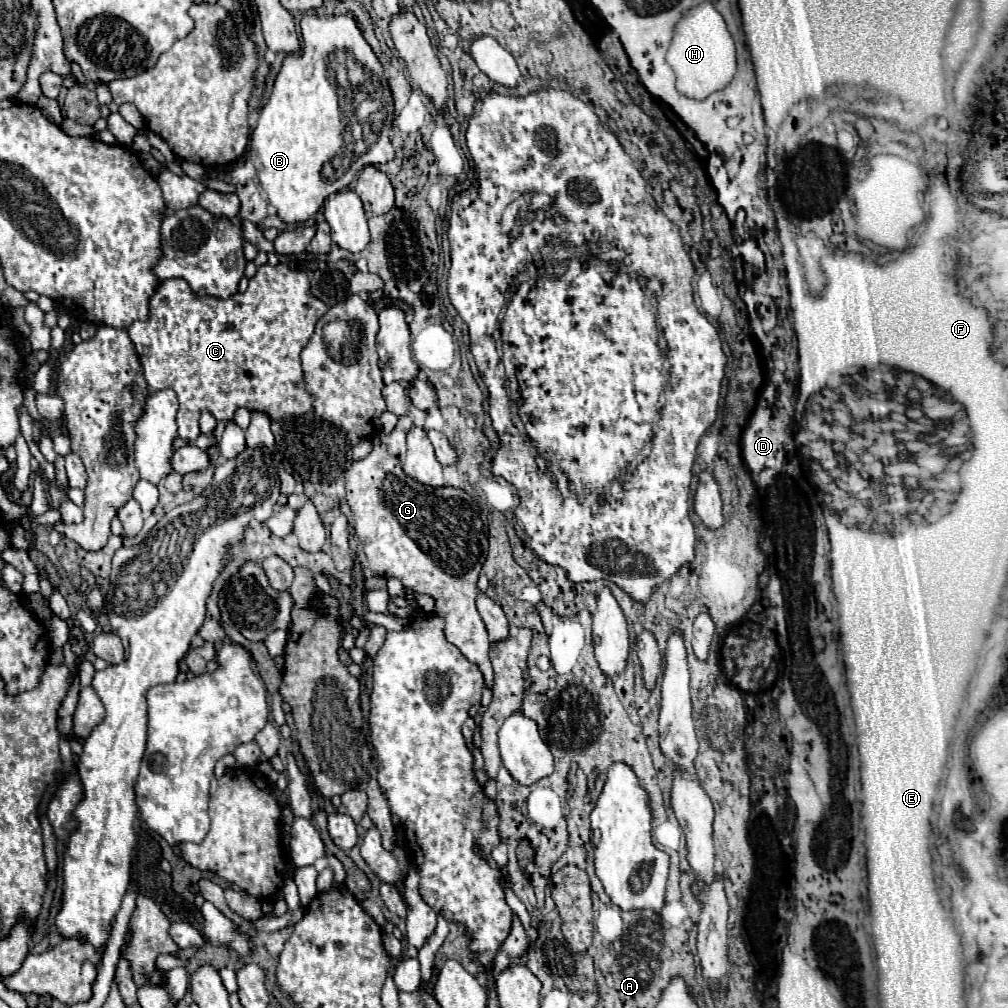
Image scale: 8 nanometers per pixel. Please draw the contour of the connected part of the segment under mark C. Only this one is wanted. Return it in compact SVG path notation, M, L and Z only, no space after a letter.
M287 264L259 266L257 274L249 280L249 288L227 300L201 296L183 278L171 278L161 282L149 306L149 318L129 326L129 338L137 348L149 388L171 388L177 394L179 438L195 440L201 434L199 416L203 412L213 414L217 420L231 422L237 408L247 408L249 412L269 416L273 422L283 422L291 416L305 416L311 410L313 396L305 392L299 356L309 344L317 320L329 306L311 296L311 280L305 272L295 272Z

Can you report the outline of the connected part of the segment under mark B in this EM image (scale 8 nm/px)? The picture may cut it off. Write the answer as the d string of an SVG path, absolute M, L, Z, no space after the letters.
M305 14L301 18L301 36L301 54L289 54L285 58L269 102L261 108L261 116L251 134L251 146L247 152L259 174L259 182L269 204L275 206L279 218L287 224L301 224L309 220L323 206L323 200L329 194L347 188L353 180L347 174L337 174L333 182L323 176L325 164L343 150L345 130L337 90L325 76L325 58L329 52L343 48L357 54L357 62L361 62L371 74L379 76L383 72L381 62L365 42L351 16L319 18Z

